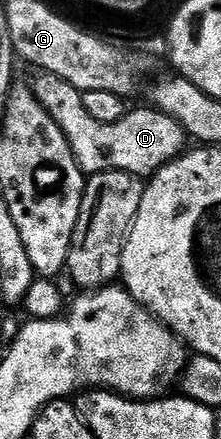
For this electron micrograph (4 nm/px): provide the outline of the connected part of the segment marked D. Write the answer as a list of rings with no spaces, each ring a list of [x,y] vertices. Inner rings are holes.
[[[42,72],[34,75],[35,99],[53,116],[57,128],[65,132],[69,140],[69,148],[83,169],[84,175],[100,174],[106,170],[120,170],[136,174],[141,179],[154,176],[162,166],[168,166],[173,159],[184,153],[189,137],[181,123],[165,115],[156,108],[149,110],[128,109],[117,123],[102,123],[93,120],[82,104],[83,91],[73,88],[61,76],[53,76]],[[187,142],[187,144],[186,144]],[[184,145],[184,146],[183,146]]]

